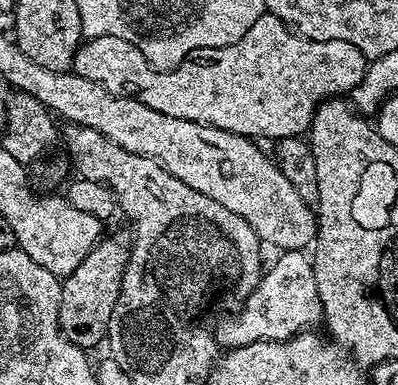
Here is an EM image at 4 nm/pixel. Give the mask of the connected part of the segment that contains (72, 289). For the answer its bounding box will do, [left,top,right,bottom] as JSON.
[59,236,130,351]

